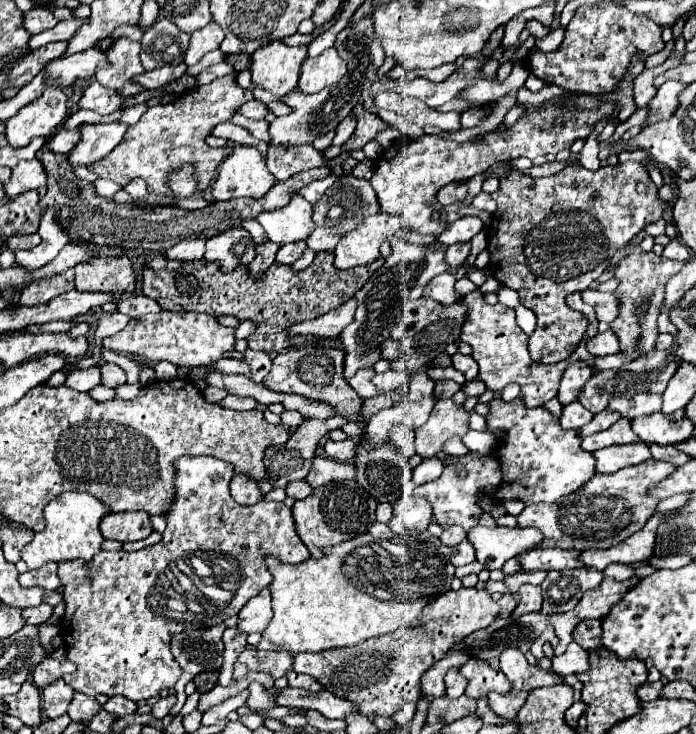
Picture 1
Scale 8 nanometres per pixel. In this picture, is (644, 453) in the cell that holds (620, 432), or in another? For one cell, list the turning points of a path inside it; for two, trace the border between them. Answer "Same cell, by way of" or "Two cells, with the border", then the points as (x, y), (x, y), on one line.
Two cells, with the border (593, 453), (596, 450), (601, 450), (602, 448), (607, 448), (608, 446), (631, 444), (632, 442), (637, 442), (639, 439)

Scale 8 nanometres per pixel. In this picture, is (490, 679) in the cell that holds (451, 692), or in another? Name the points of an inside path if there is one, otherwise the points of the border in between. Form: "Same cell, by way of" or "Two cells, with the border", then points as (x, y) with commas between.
Two cells, with the border (459, 669), (459, 671), (466, 677), (467, 680), (465, 695)

